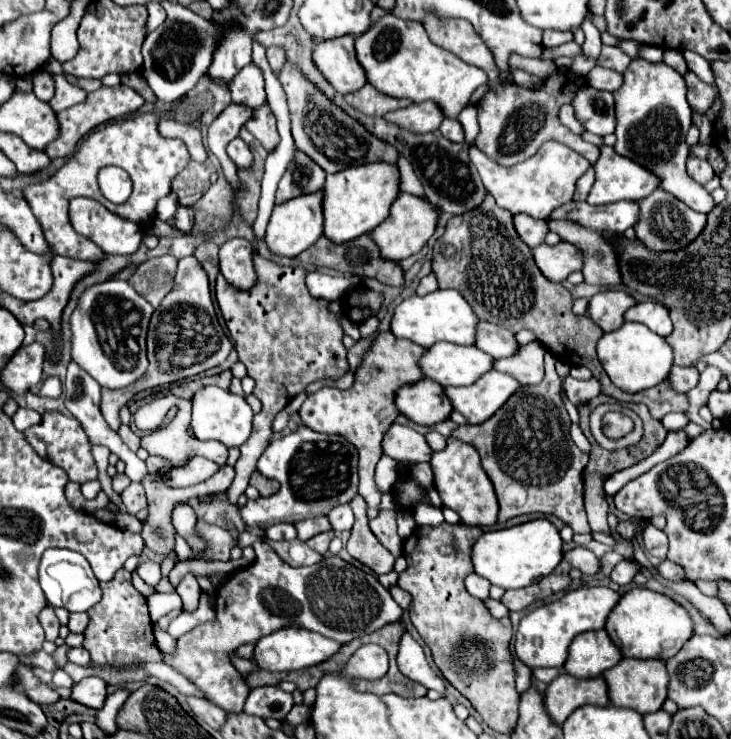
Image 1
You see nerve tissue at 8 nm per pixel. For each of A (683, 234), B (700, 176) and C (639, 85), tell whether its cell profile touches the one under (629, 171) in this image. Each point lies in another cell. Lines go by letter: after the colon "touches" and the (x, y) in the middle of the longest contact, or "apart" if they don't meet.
A: touches (647, 196)
B: apart
C: touches (638, 164)

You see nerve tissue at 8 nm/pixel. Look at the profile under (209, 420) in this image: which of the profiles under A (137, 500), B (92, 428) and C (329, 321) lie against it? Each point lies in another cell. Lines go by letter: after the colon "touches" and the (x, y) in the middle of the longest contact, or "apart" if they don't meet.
A: apart
B: apart
C: touches (250, 433)

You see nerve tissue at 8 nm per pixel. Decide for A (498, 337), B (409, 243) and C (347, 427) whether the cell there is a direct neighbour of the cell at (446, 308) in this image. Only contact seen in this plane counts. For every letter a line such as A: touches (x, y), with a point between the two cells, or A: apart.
A: touches (474, 332)
B: apart
C: touches (407, 339)

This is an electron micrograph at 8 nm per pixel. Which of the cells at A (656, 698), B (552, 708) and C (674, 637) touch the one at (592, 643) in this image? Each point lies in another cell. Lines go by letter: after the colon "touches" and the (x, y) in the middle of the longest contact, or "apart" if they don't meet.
A: touches (613, 666)
B: touches (578, 677)
C: touches (613, 642)

